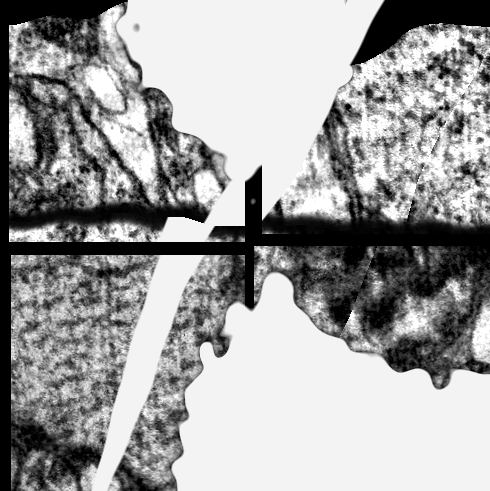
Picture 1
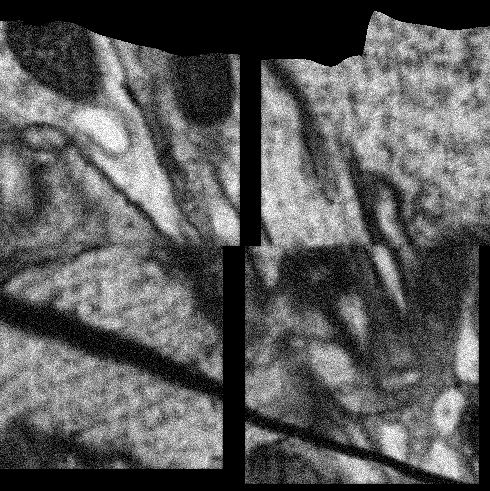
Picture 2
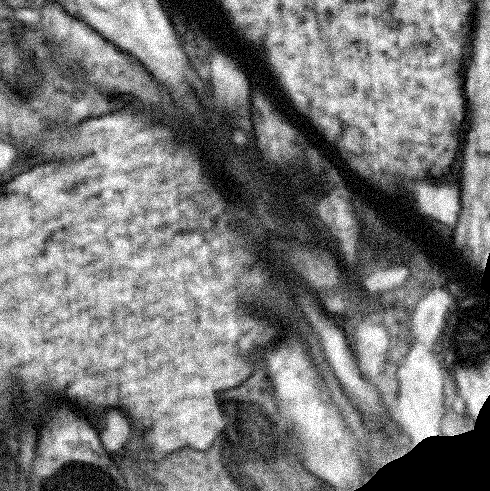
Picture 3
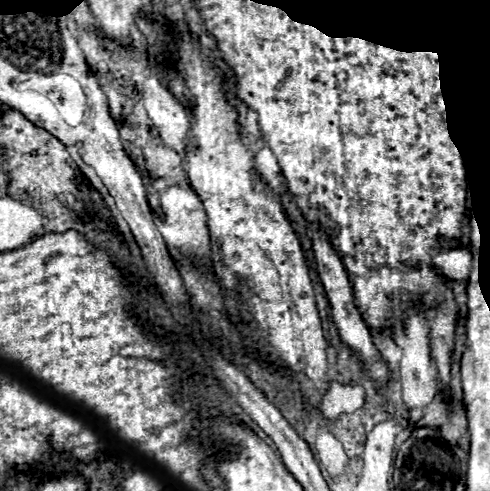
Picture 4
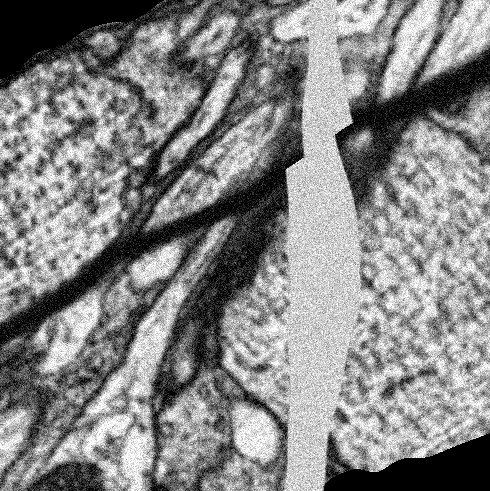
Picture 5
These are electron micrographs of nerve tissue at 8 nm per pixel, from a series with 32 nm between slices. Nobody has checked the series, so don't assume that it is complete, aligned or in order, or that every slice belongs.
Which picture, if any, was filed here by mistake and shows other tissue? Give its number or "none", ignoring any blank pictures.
none

